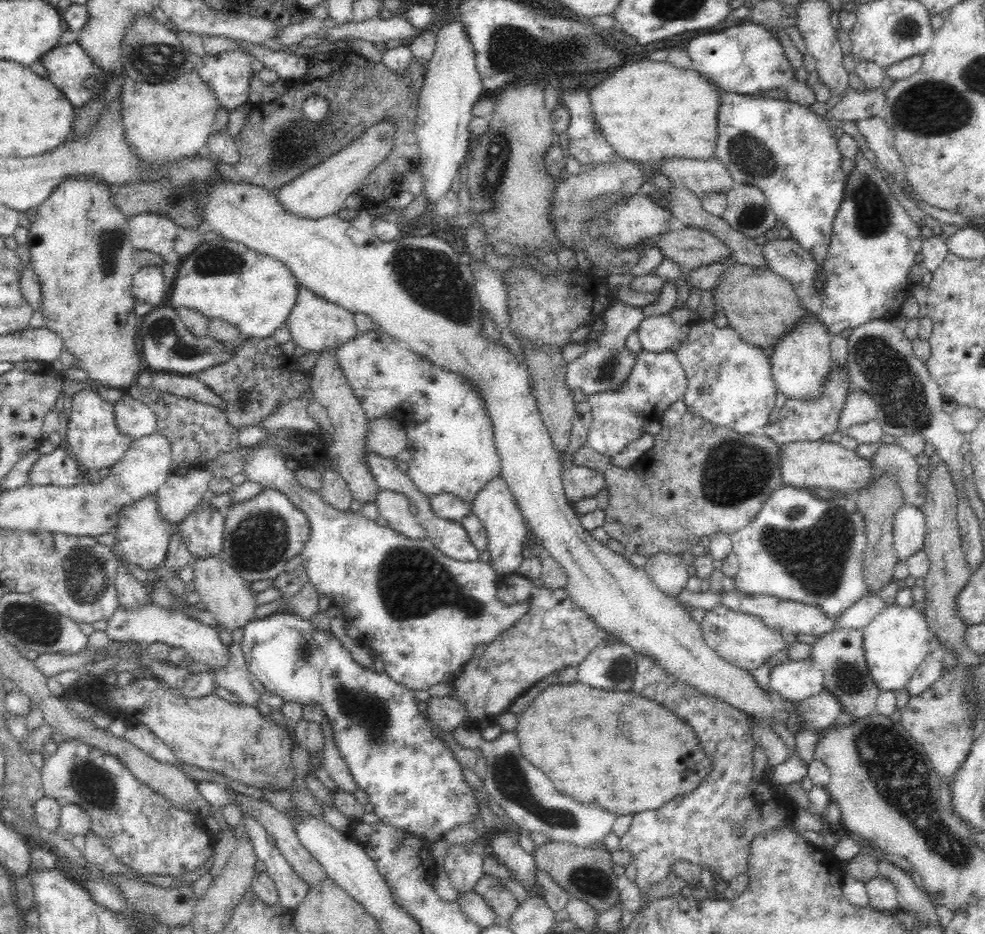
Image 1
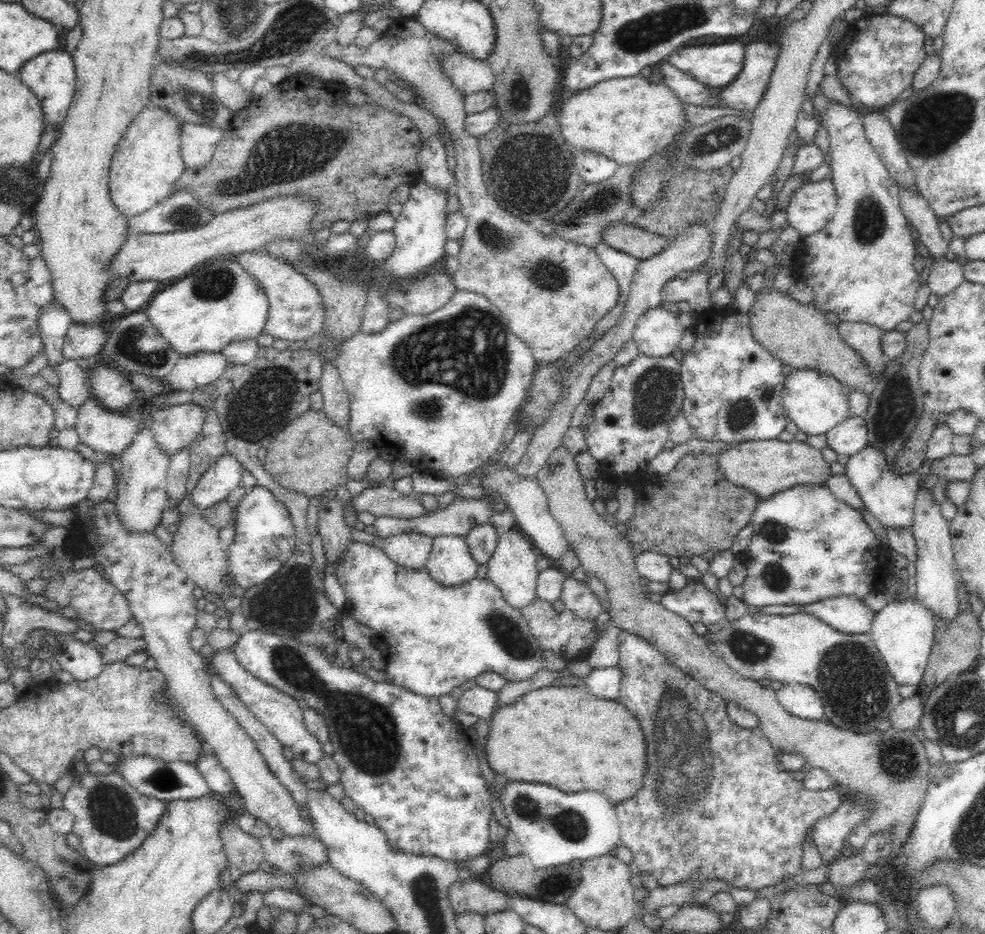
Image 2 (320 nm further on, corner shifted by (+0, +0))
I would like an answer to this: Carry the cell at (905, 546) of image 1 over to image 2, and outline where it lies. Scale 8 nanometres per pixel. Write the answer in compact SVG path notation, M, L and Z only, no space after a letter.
M865 447L849 458L845 464L845 476L858 492L864 507L869 510L885 527L906 528L913 523L914 505L921 489L921 484L916 482L900 482L898 477L889 470L883 453L874 448Z

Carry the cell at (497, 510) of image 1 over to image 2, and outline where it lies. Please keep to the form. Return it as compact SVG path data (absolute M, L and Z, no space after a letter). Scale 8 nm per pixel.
M513 527L498 537L496 552L492 554L492 560L487 562L487 579L500 589L507 604L520 612L537 599L536 581L539 575L537 560L538 552L534 549L533 543L520 529Z

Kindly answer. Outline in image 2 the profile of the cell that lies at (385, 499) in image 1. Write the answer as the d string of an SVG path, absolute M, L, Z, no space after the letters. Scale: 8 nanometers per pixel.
M406 531L384 539L383 552L396 566L408 569L424 569L430 560L433 538L417 532Z

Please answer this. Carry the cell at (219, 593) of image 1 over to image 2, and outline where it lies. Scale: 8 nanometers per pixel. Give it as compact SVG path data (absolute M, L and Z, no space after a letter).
M186 494L185 498L174 504L178 512L177 529L172 534L171 552L176 565L182 569L187 578L200 586L205 592L214 592L222 598L227 596L226 574L229 572L227 552L219 546L218 529L215 529L203 516L202 509L192 502L191 494Z

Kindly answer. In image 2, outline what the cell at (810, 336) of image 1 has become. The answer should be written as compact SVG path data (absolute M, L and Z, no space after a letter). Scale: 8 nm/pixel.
M793 369L785 378L783 388L783 406L790 422L798 427L798 431L809 436L827 435L832 428L844 424L852 418L848 389L832 375L825 375L816 370Z

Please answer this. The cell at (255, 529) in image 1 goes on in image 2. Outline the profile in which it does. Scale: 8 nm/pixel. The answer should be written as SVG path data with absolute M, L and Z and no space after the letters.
M255 486L234 507L234 544L227 549L229 572L244 590L266 582L285 566L295 552L296 533L292 517L283 502L266 488Z

